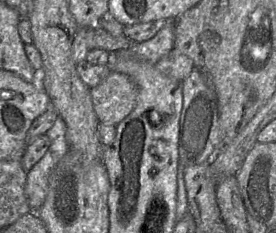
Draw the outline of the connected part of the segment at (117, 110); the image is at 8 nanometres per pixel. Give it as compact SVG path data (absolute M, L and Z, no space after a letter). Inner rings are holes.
M111 71L100 84L91 89L92 103L99 123L118 125L135 108L138 88L126 74Z

